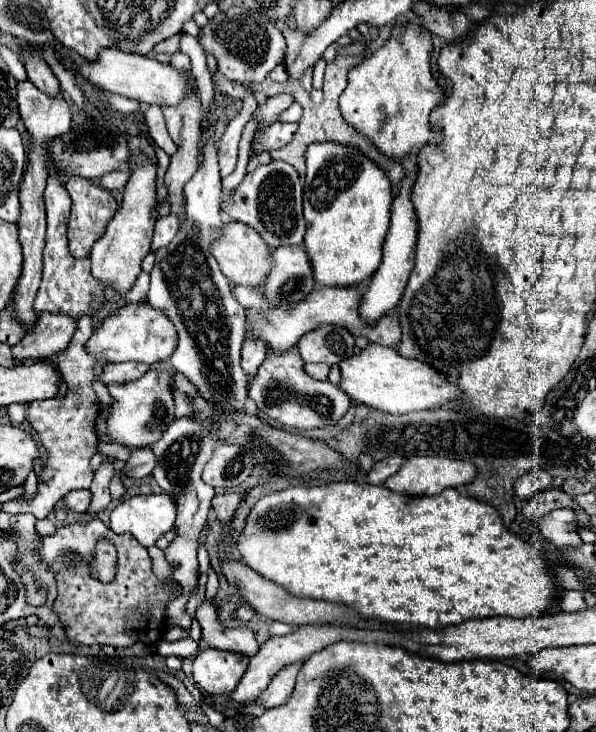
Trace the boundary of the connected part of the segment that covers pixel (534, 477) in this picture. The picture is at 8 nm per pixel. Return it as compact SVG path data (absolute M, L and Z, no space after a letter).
M535 471L531 475L525 475L521 477L517 483L515 483L515 493L517 497L521 499L531 499L531 495L537 495L543 487L551 487L553 485L553 477L543 473L543 471Z

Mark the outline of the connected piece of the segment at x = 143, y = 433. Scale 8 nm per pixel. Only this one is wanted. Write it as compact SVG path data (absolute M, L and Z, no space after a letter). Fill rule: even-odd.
M147 371L141 379L131 383L111 383L107 385L113 403L109 417L105 421L105 437L109 443L119 443L127 449L153 447L169 423L175 419L173 395L171 395L171 375L167 371Z

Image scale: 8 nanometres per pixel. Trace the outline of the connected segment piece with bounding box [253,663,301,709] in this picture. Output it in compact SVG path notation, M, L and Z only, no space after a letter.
M293 663L293 665L287 665L283 671L279 671L269 683L269 687L253 701L253 705L263 705L265 709L271 709L271 707L279 707L287 703L287 699L291 699L293 695L299 667L301 667L299 663Z

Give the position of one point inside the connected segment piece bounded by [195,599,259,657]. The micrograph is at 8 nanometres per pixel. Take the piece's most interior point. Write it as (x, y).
(242, 640)

